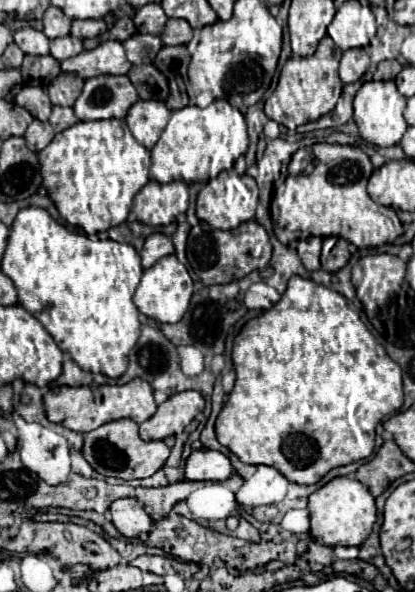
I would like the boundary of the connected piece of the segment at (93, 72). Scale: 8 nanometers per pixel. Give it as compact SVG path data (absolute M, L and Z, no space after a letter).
M105 41L93 51L83 51L77 57L65 59L61 69L67 73L75 73L83 79L97 77L103 73L109 75L125 75L131 69L131 63L125 57L125 49L119 41Z

